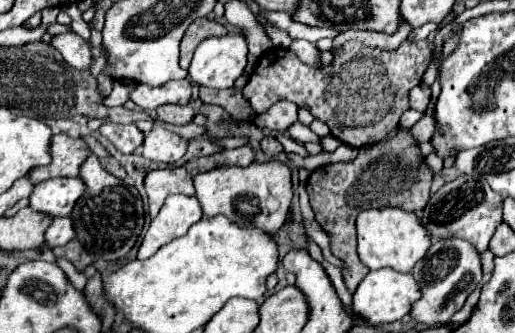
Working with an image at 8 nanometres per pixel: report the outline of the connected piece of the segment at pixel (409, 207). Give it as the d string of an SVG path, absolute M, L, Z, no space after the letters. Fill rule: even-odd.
M398 127L376 145L360 147L358 157L348 163L332 163L318 167L306 183L310 205L316 221L330 233L330 249L344 263L342 275L350 295L354 295L368 269L356 253L356 217L370 207L400 207L404 211L422 211L428 203L432 169L424 161L410 129Z

